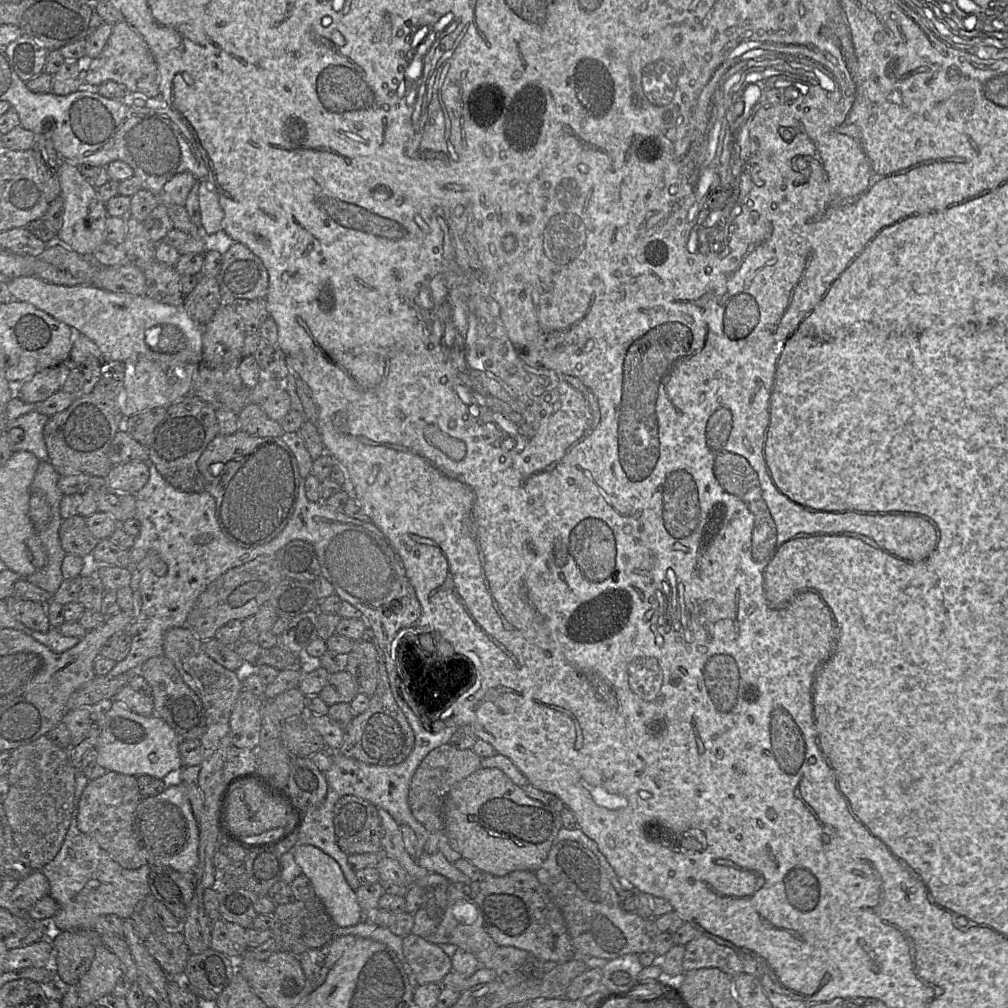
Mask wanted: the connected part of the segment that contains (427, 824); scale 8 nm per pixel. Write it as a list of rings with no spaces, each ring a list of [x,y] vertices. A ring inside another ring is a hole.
[[[449,743],[434,748],[421,761],[411,779],[408,803],[415,819],[431,833],[424,846],[425,853],[439,851],[437,836],[432,833],[443,831],[442,806],[446,795],[456,783],[480,768],[481,758],[472,749],[460,750]]]

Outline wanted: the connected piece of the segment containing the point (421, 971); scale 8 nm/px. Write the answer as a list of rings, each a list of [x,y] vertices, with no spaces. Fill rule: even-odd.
[[[412,933],[402,938],[403,954],[408,961],[419,984],[441,984],[443,978],[452,970],[451,958],[439,945]]]

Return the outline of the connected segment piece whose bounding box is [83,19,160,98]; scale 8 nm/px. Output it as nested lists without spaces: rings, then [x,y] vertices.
[[[124,19],[112,25],[112,33],[99,56],[86,60],[83,64],[87,87],[97,87],[106,81],[113,81],[125,86],[129,93],[141,93],[147,98],[155,98],[160,94],[155,59],[142,36]]]

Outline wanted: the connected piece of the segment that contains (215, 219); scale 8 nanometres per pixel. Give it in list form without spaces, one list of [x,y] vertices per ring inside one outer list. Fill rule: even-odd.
[[[206,178],[198,179],[198,192],[203,235],[211,235],[222,229],[223,210],[211,182]]]

